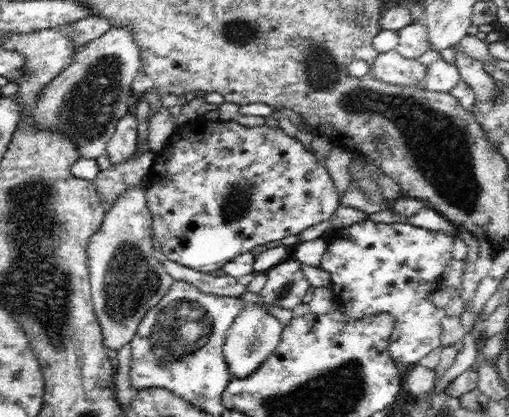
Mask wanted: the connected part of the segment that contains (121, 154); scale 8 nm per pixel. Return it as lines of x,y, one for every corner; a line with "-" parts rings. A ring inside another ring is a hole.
135,114
125,115
116,126
115,134
109,139
105,156
110,165
126,163
137,150
140,139
138,120

